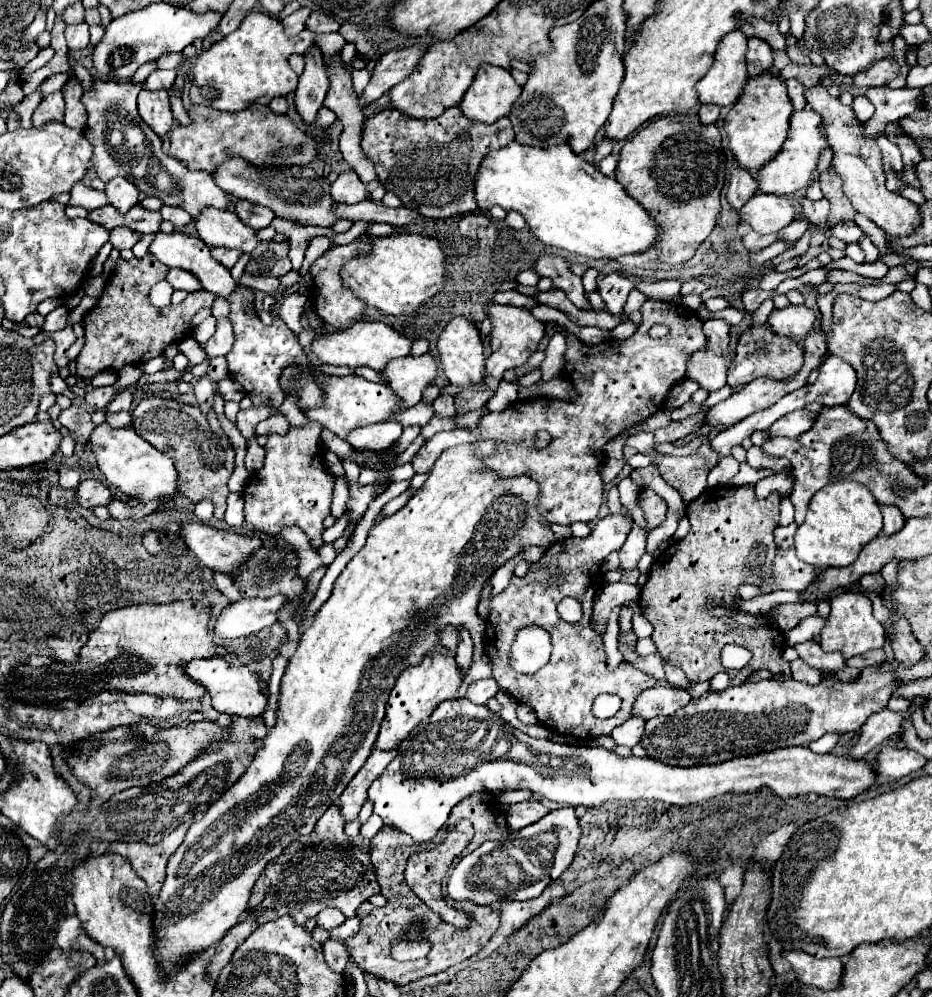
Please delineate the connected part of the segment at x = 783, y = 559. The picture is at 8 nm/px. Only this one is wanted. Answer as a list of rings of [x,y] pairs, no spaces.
[[[792,522],[788,526],[778,526],[774,532],[774,542],[778,548],[778,556],[774,558],[774,576],[762,584],[764,592],[774,590],[796,590],[804,592],[818,576],[818,570],[810,564],[804,564],[796,558],[794,550],[794,532],[798,524]]]

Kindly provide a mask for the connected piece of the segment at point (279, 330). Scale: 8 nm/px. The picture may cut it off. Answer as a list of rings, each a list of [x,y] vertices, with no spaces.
[[[238,286],[236,292],[228,298],[230,308],[232,308],[230,322],[234,326],[234,336],[236,336],[236,342],[226,356],[228,370],[230,370],[230,376],[244,388],[246,396],[252,400],[252,406],[280,408],[280,404],[284,400],[284,392],[278,384],[282,370],[288,364],[304,366],[308,358],[306,358],[302,346],[298,344],[296,334],[292,334],[290,328],[280,318],[274,318],[272,326],[266,326],[258,318],[250,318],[244,314],[244,304],[252,302],[252,300],[254,300],[254,292],[246,286]]]

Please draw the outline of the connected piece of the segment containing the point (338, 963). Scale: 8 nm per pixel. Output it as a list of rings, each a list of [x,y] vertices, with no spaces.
[[[332,938],[324,944],[324,958],[326,958],[328,966],[332,970],[338,970],[338,972],[342,972],[346,968],[348,960],[352,960],[348,954],[346,942],[344,940],[332,940]]]

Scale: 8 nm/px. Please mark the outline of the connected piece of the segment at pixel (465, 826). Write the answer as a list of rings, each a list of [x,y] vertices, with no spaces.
[[[467,819],[460,821],[454,830],[446,836],[446,840],[444,840],[442,844],[438,844],[438,846],[432,848],[432,850],[426,850],[426,852],[412,854],[412,856],[408,858],[406,872],[404,872],[404,878],[406,878],[408,886],[414,890],[414,894],[416,894],[420,900],[424,900],[442,920],[446,920],[448,924],[452,924],[452,926],[456,926],[456,928],[468,928],[468,924],[472,924],[472,914],[448,906],[448,902],[446,902],[444,896],[442,896],[442,878],[444,878],[444,874],[448,872],[448,868],[450,868],[450,864],[454,862],[454,858],[469,845],[473,836],[474,829],[471,822]]]

